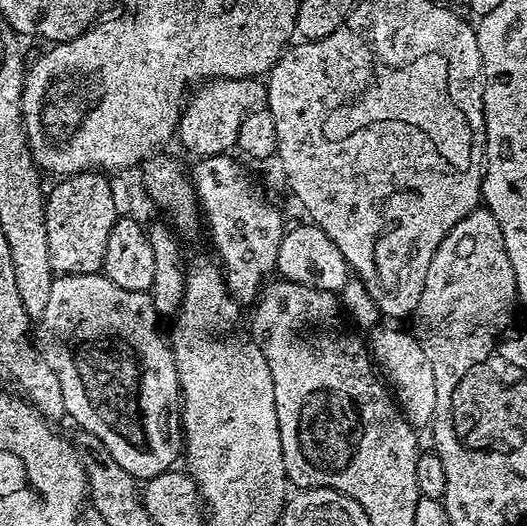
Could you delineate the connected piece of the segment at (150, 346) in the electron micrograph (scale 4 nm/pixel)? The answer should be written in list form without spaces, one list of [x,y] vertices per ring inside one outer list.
[[[95,272],[58,275],[53,279],[47,306],[39,319],[39,344],[63,386],[65,416],[73,419],[80,431],[95,434],[95,438],[107,446],[111,458],[138,482],[170,471],[174,467],[173,459],[179,456],[178,449],[176,452],[169,441],[169,415],[172,412],[174,415],[181,387],[173,349],[170,341],[157,333],[157,323],[159,317],[149,292],[123,290],[123,286],[115,286],[111,278]]]

